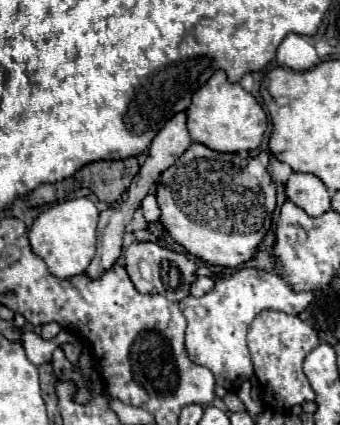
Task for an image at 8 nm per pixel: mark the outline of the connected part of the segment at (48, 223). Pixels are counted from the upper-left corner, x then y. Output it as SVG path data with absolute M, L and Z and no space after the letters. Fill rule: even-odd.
M70 199L48 207L34 219L30 227L32 251L46 263L48 271L58 279L70 279L80 275L90 265L96 253L96 225L98 209L90 199Z

